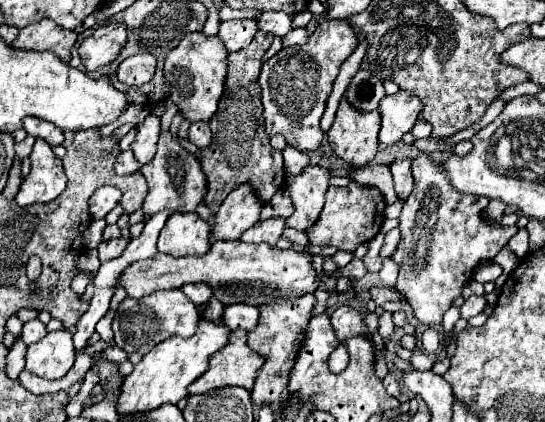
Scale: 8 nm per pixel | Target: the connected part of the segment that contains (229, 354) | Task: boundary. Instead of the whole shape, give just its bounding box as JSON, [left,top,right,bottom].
[188,331,264,395]

